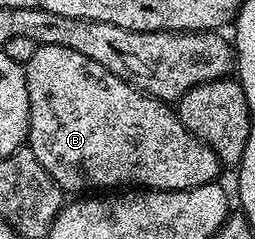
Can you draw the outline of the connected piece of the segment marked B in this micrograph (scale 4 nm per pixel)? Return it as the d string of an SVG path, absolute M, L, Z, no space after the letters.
M38 46L25 71L29 90L27 144L37 162L45 166L64 193L87 194L92 190L119 190L124 186L172 192L213 184L220 179L217 154L179 121L170 103L144 96L129 82L121 82L117 74L109 74L105 66L85 58L85 54L77 54L77 50L68 50L66 46Z

